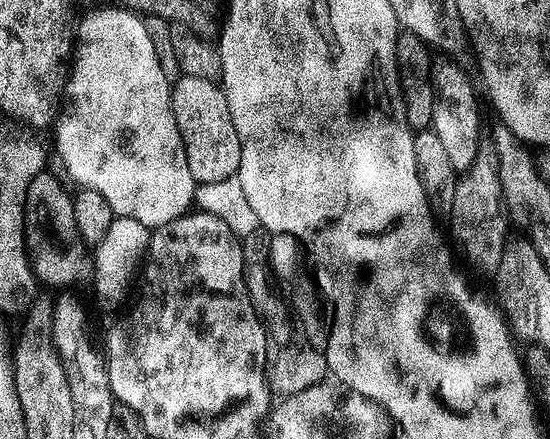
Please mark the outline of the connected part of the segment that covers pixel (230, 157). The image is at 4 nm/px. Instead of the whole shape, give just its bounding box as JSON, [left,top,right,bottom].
[171,75,241,184]

